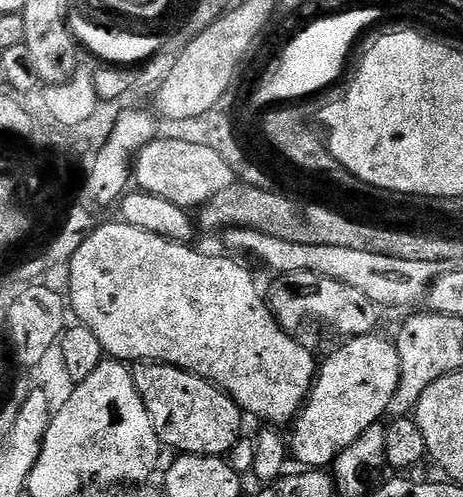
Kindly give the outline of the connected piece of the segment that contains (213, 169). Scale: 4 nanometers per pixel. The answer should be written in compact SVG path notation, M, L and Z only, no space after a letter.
M167 137L164 139L156 139L148 143L138 154L133 158L133 181L140 190L144 193L152 193L161 199L169 199L169 203L177 203L183 209L188 211L194 210L196 207L202 207L207 202L212 201L218 193L223 193L225 190L232 188L236 184L237 178L225 159L217 151L213 151L202 140L198 141L174 141L173 138Z

